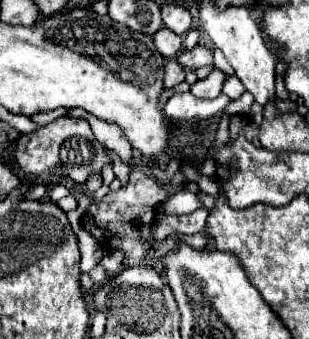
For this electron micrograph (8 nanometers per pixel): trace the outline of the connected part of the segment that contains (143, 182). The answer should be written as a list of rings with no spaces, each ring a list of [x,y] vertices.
[[[133,170],[129,174],[129,182],[121,186],[117,192],[105,194],[101,200],[93,200],[83,218],[81,224],[83,228],[101,244],[103,250],[121,250],[125,254],[123,264],[125,266],[151,266],[159,274],[163,274],[163,264],[161,258],[173,250],[177,250],[179,242],[185,242],[187,246],[195,250],[203,250],[205,242],[209,240],[207,232],[185,236],[185,234],[169,234],[165,240],[155,240],[153,238],[153,222],[151,214],[155,214],[155,206],[167,198],[167,192],[147,174]]]

